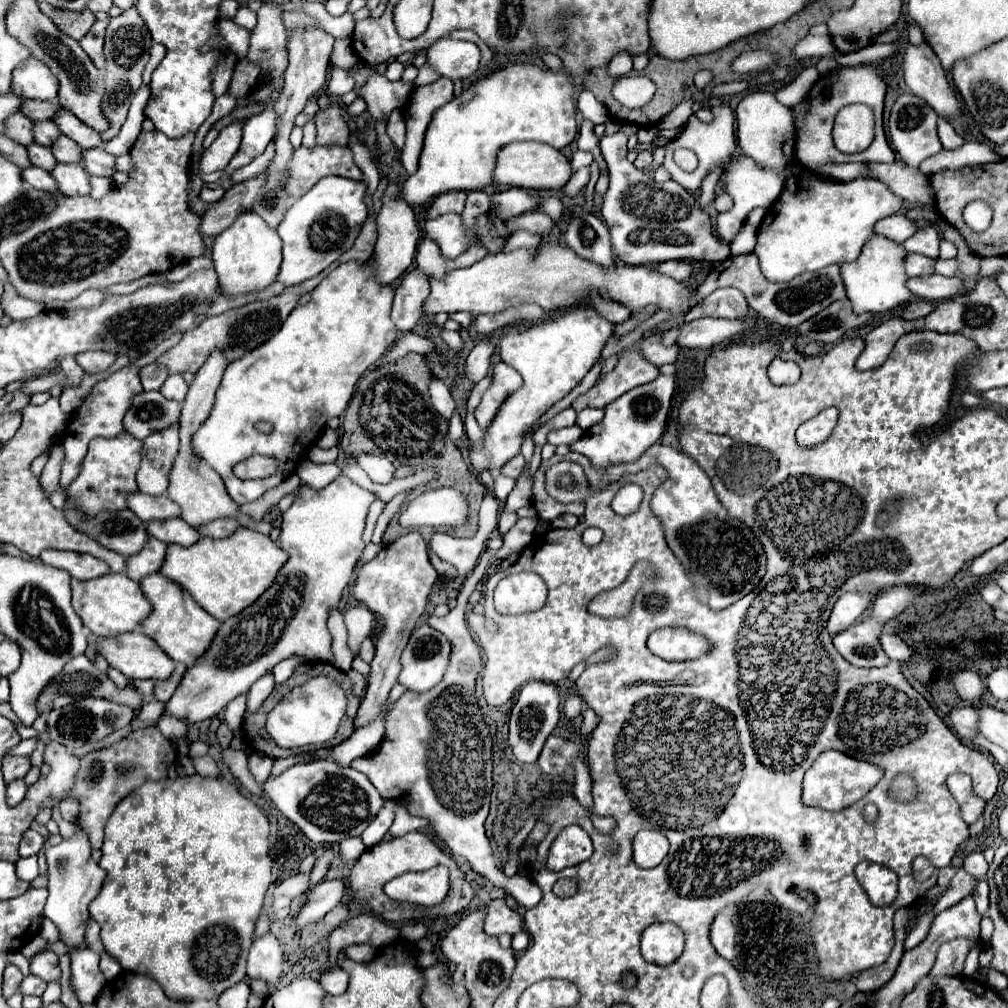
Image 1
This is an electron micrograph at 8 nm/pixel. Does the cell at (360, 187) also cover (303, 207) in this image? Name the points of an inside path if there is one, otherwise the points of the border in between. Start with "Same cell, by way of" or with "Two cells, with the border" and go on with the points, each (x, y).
Same cell, by way of (352, 200), (329, 202)

